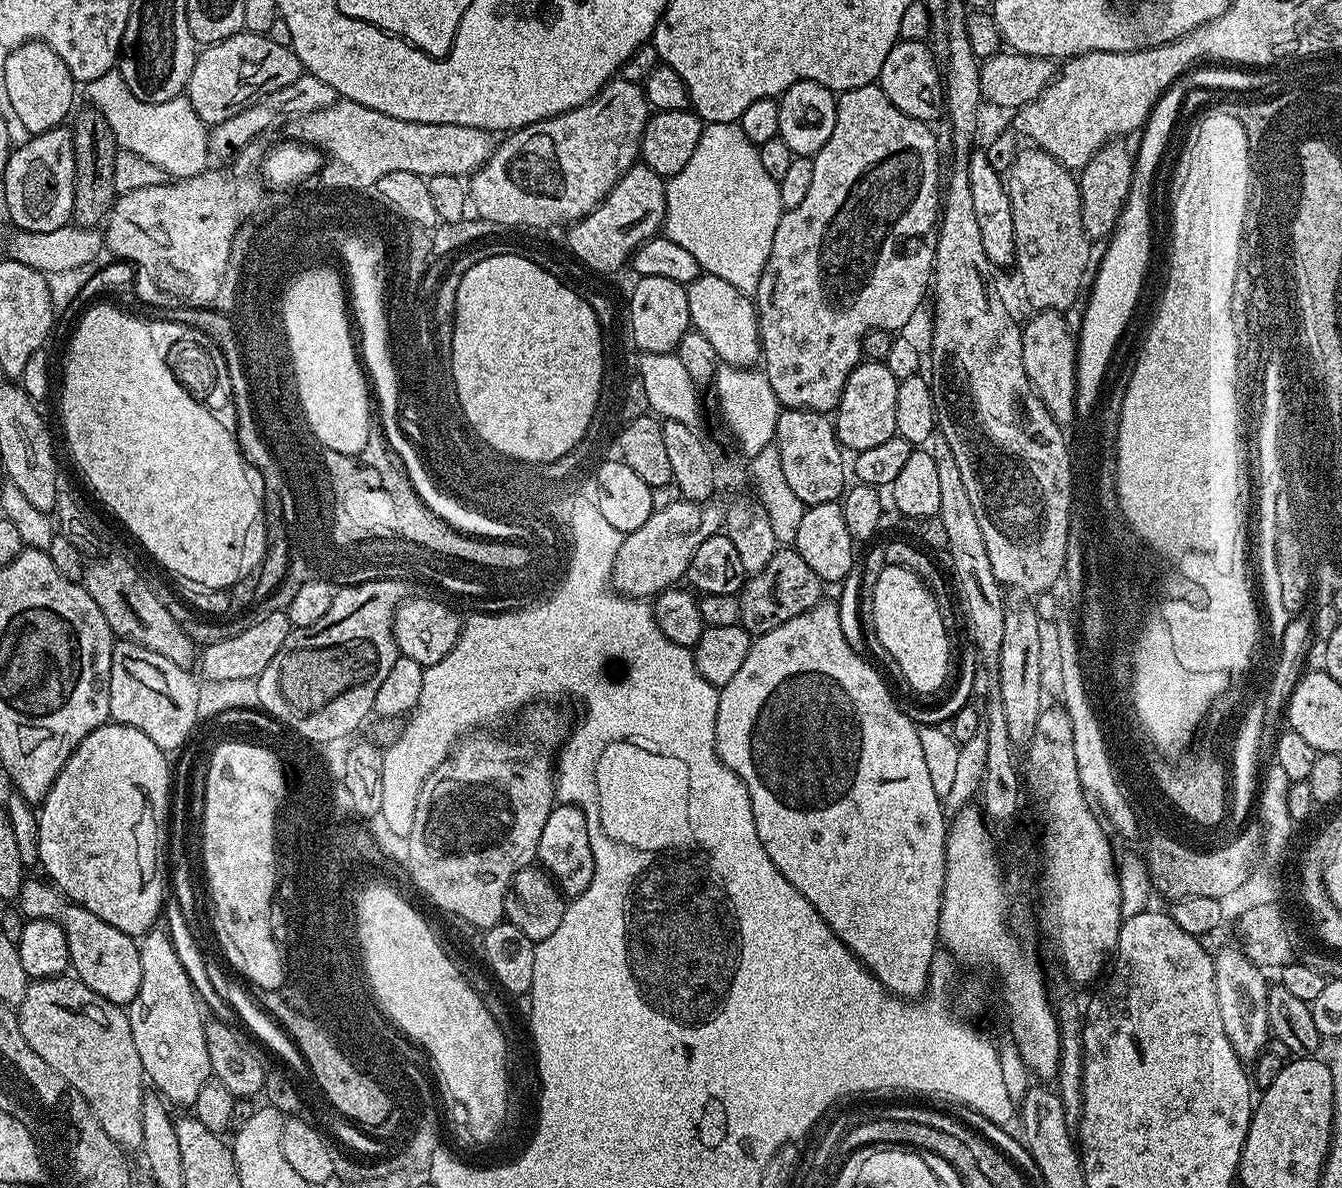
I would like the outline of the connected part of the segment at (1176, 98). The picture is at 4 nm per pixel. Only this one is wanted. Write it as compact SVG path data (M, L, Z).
M1196 66L1185 71L1176 83L1171 84L1156 100L1152 113L1148 116L1142 131L1139 133L1140 149L1135 149L1132 166L1132 181L1130 194L1116 224L1116 230L1107 241L1108 249L1100 260L1100 269L1096 272L1096 280L1091 281L1091 294L1087 304L1085 316L1077 335L1076 414L1086 414L1090 404L1096 396L1098 384L1106 384L1108 368L1114 350L1123 336L1132 314L1138 304L1140 294L1144 288L1144 275L1148 272L1148 263L1152 260L1152 236L1154 237L1152 219L1152 181L1157 179L1156 167L1168 148L1168 139L1172 136L1172 127L1180 116L1180 107L1186 104L1188 88L1199 84L1215 83L1236 88L1247 88L1248 85L1259 85L1267 89L1270 84L1267 71L1245 70L1240 66Z

